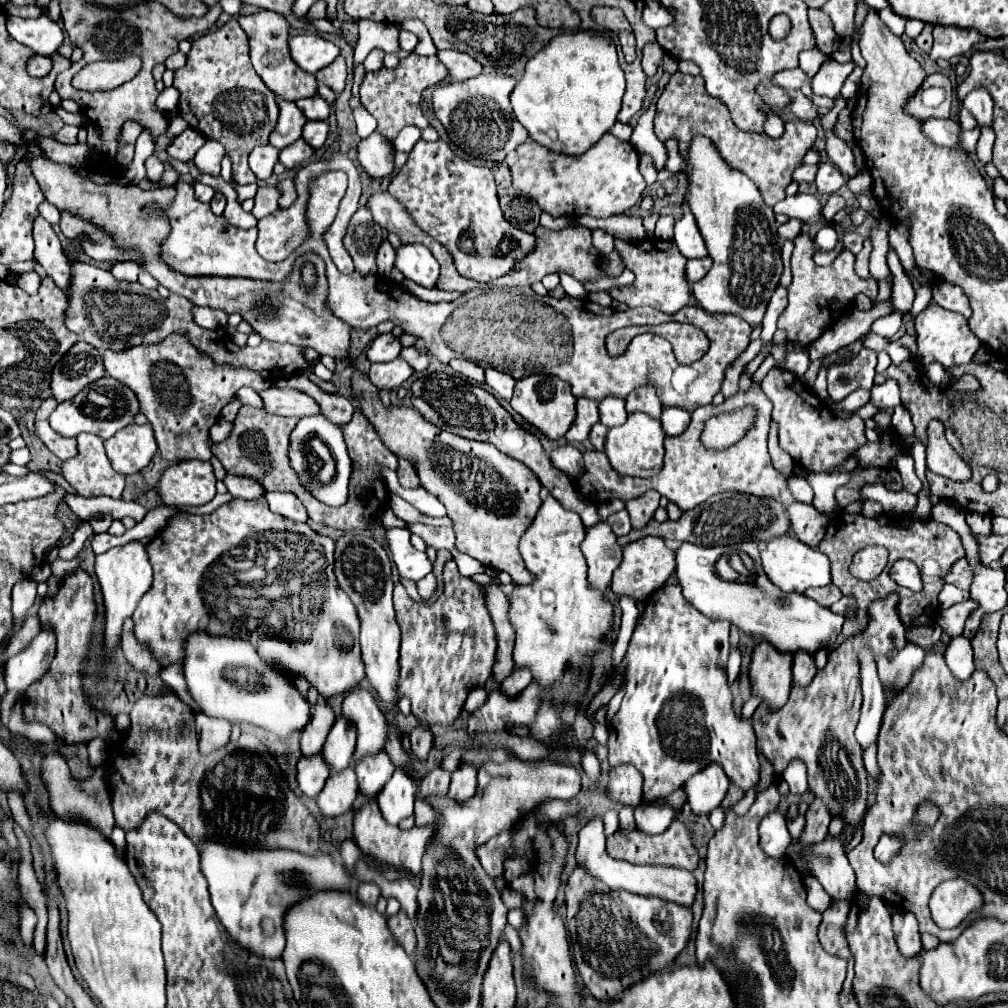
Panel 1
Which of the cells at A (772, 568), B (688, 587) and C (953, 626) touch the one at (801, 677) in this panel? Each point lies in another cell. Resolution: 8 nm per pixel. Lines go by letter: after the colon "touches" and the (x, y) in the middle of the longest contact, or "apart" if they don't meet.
A: apart
B: touches (803, 650)
C: apart

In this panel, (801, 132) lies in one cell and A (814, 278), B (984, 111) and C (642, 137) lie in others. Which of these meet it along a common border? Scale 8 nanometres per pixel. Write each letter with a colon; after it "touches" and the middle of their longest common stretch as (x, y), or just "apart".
A: apart
B: apart
C: touches (653, 128)

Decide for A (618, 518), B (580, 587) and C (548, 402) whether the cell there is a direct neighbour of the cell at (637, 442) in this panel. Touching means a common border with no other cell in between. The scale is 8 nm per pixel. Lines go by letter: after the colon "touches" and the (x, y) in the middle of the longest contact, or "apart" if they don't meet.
A: apart
B: apart
C: apart

